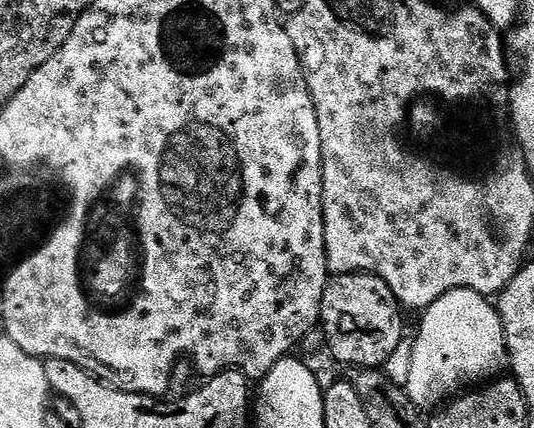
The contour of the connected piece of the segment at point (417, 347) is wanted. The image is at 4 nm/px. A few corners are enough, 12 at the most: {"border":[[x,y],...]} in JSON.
{"border":[[455,289],[426,307],[403,394],[440,408],[506,366],[501,316]]}

